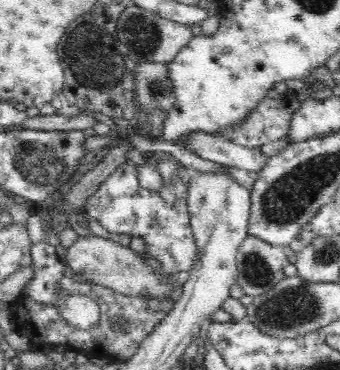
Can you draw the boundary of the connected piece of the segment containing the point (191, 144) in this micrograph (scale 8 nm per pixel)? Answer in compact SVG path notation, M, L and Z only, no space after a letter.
M197 131L183 133L180 138L185 149L189 149L194 155L226 167L235 167L259 174L260 169L264 169L263 165L267 160L260 148L244 147L222 135Z

